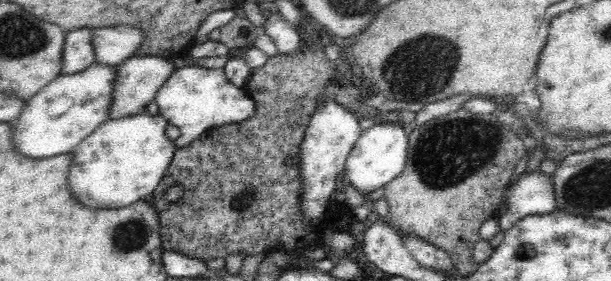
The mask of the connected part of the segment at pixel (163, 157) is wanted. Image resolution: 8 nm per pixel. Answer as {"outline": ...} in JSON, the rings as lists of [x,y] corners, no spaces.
{"outline":[[[144,113],[125,116],[119,120],[109,120],[91,136],[87,136],[73,148],[71,168],[67,183],[72,195],[79,198],[83,204],[93,208],[119,208],[134,203],[139,199],[146,199],[158,187],[169,163],[177,149],[174,141],[165,135],[168,123],[160,115],[149,116]]]}

